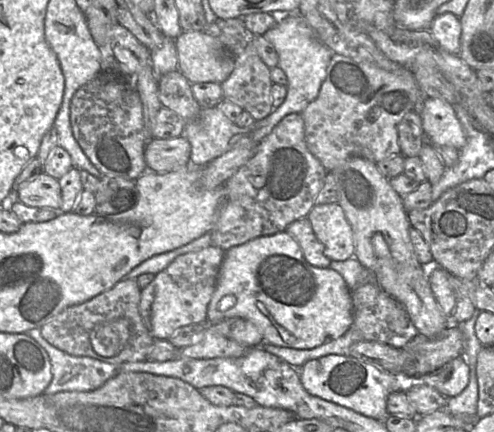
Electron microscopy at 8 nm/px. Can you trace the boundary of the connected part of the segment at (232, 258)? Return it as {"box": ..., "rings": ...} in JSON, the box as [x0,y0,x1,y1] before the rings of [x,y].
{"box":[206,231,352,349],"rings":[[[286,231],[261,236],[227,251],[220,267],[215,291],[207,310],[206,323],[240,317],[254,323],[263,335],[263,344],[294,349],[313,349],[343,336],[352,326],[351,290],[335,270],[309,264],[298,242]]]}

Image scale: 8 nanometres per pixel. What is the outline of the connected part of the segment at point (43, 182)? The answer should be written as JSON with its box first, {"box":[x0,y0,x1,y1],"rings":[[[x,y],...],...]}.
{"box":[10,172,62,211],"rings":[[[41,172],[16,188],[10,199],[16,199],[30,207],[59,211],[62,203],[59,181]]]}

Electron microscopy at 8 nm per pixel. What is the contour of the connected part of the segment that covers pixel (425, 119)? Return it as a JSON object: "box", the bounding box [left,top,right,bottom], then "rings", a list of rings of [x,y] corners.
{"box":[420,97,467,150],"rings":[[[427,97],[420,112],[425,140],[460,150],[467,142],[453,106],[441,99]]]}

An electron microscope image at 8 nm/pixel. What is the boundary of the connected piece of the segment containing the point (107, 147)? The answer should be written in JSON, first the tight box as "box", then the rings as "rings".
{"box":[70,71,146,180],"rings":[[[100,71],[75,92],[70,121],[74,138],[102,176],[136,180],[146,171],[143,108],[131,80],[118,72]]]}

